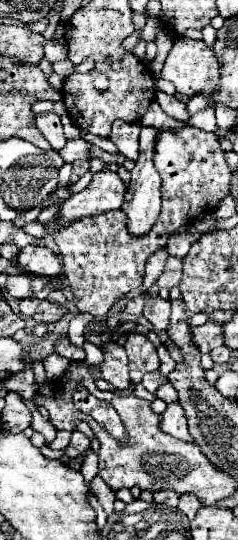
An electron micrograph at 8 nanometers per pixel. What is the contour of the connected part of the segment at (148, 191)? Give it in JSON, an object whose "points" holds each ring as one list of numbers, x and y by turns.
{"points":[[142,128,140,134,140,158,136,160,124,196,122,210,128,216,128,230,134,236,146,234,160,214,160,176,152,164,156,148,156,132]]}

